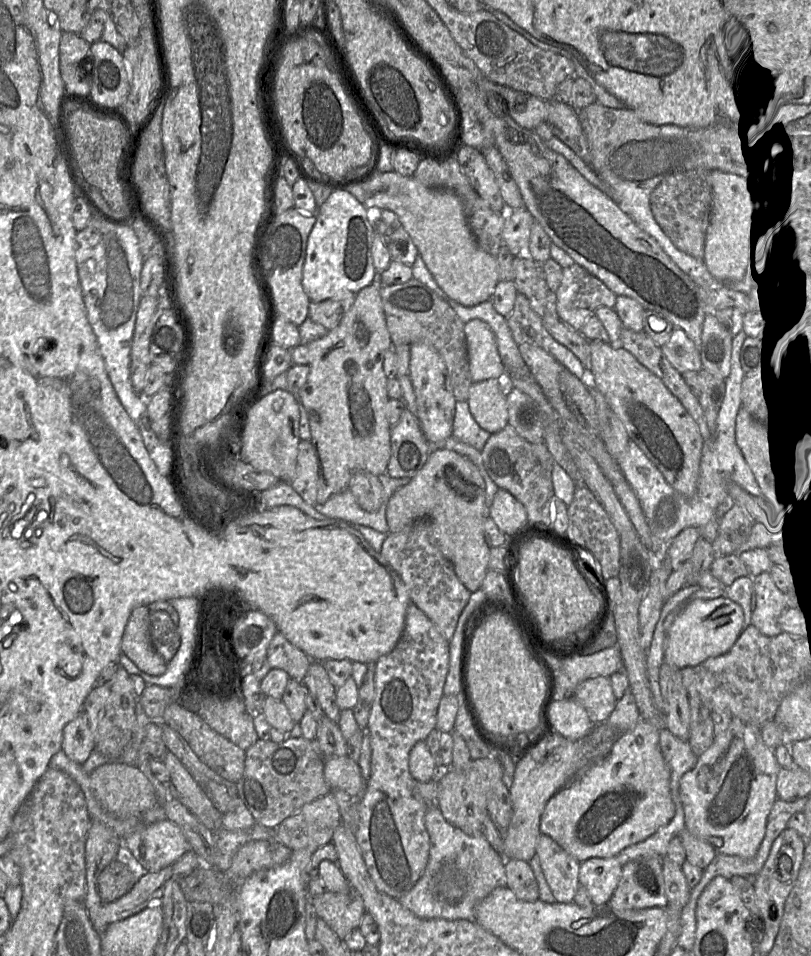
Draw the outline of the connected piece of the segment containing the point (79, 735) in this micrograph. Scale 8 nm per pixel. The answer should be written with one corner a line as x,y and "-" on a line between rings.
82,708
82,711
64,727
62,751
72,761
83,764
93,750
93,734
89,719

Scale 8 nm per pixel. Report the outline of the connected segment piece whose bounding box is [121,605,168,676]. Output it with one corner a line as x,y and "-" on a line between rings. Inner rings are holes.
138,606
130,614
121,642
124,653
143,672
163,675
167,663
154,649
150,638
150,611
147,606

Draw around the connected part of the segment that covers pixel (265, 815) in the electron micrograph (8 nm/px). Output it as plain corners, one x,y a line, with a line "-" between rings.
287,737
281,743
258,739
245,750
245,769
236,783
238,796
252,813
256,823
276,828
304,805
331,792
324,777
325,756
318,742
301,737

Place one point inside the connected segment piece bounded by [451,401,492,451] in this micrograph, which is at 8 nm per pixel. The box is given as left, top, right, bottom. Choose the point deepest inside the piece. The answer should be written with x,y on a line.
465,429

